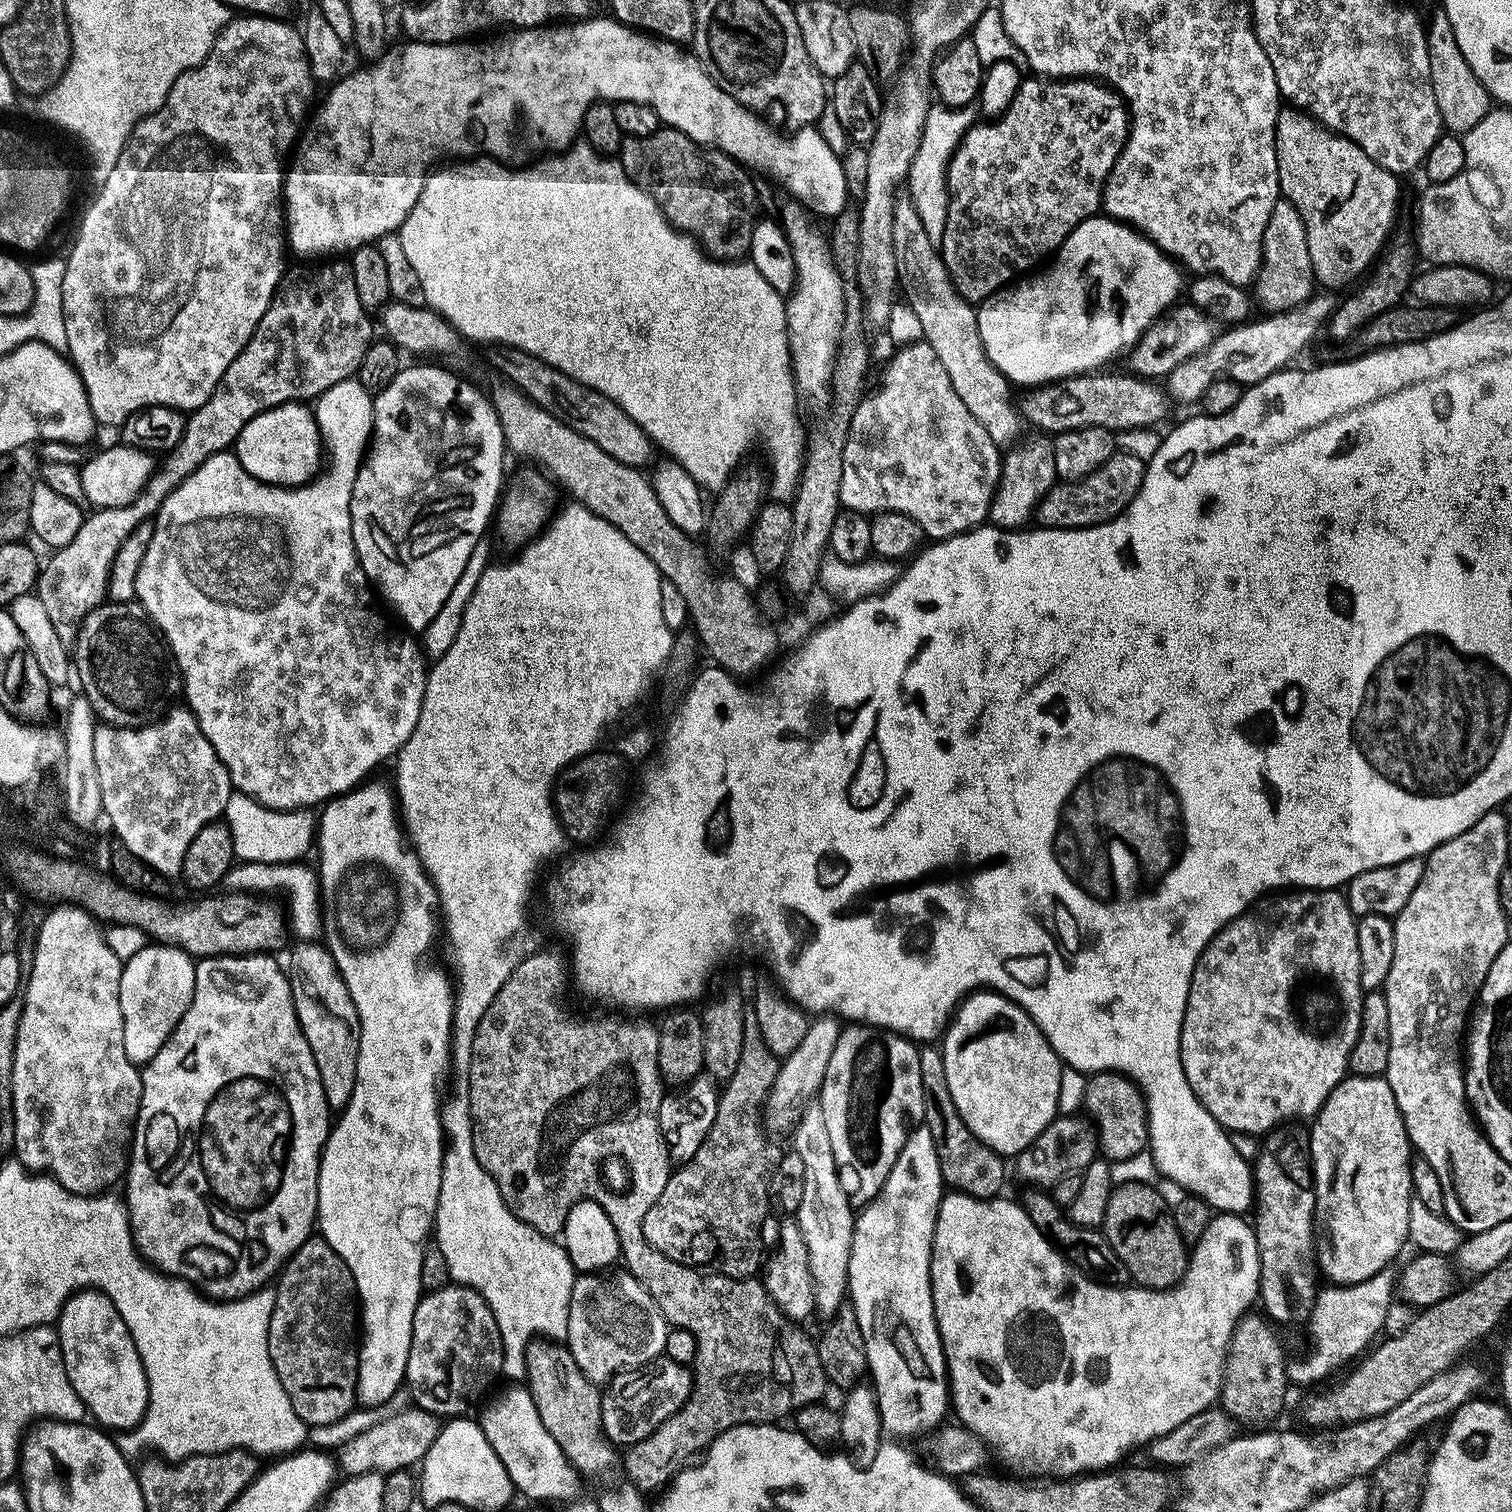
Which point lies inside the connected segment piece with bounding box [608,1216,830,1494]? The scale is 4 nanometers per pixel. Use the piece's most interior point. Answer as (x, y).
(753, 1365)

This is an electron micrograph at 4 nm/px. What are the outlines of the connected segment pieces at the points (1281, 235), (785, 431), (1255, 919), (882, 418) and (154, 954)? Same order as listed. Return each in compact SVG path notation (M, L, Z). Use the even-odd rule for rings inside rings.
M1283 198L1277 200L1274 210L1270 210L1270 222L1266 222L1266 234L1262 238L1262 259L1260 271L1254 281L1254 300L1265 309L1265 313L1285 312L1297 308L1313 295L1312 284L1317 283L1310 262L1310 246L1306 242L1306 226L1302 214L1292 203Z
M586 142L573 143L571 148L559 154L545 155L543 158L537 159L527 166L509 166L491 158L468 158L463 162L452 162L449 164L452 164L449 168L437 167L428 173L426 182L422 186L422 194L418 194L418 202L414 202L414 210L410 210L406 222L402 222L398 233L402 238L402 251L405 252L406 258L410 261L410 266L414 266L414 271L417 272L418 278L422 282L422 290L426 290L427 307L431 308L433 312L440 313L449 324L454 325L461 337L468 339L469 336L472 340L482 340L488 344L487 346L517 348L526 354L534 354L534 358L542 358L542 362L562 370L562 374L570 374L570 378L582 382L582 386L590 386L594 390L598 390L598 394L606 394L606 398L610 398L615 404L622 406L622 410L626 410L626 414L630 414L630 418L634 418L634 422L638 422L638 426L642 426L642 430L646 430L646 434L659 451L661 448L664 454L679 462L695 478L696 483L700 485L701 489L708 490L708 488L712 488L711 490L719 490L723 488L731 476L741 467L740 459L743 458L744 451L751 446L752 439L755 436L776 436L776 453L772 456L772 476L770 472L770 492L771 495L776 495L773 496L776 498L788 498L795 493L802 471L802 428L800 432L800 420L796 417L798 397L796 394L796 383L792 377L792 355L788 353L788 311L786 309L786 300L781 292L774 290L774 286L770 286L770 282L766 282L766 278L762 278L762 274L758 274L758 270L751 262L712 259L687 232L679 232L664 217L662 210L654 202L654 198L650 198L650 194L642 191L624 172L624 167L621 166L619 159L601 156L599 152L596 152Z
M1284 890L1279 894L1265 895L1256 901L1251 910L1235 916L1202 950L1194 966L1186 1014L1182 1018L1180 1057L1182 1070L1186 1070L1186 1082L1190 1082L1202 1106L1206 1106L1208 1113L1229 1133L1267 1134L1285 1122L1295 1121L1292 1120L1295 1116L1315 1117L1330 1093L1349 1075L1350 1050L1354 1050L1354 1042L1358 1040L1362 1026L1362 1002L1365 993L1364 987L1360 985L1356 922L1357 917L1353 916L1348 897L1343 891Z
M923 340L899 347L892 360L889 362L883 376L882 384L878 391L865 395L855 408L850 420L850 430L847 431L846 446L843 447L842 456L842 480L839 482L839 496L841 505L851 512L859 512L863 515L873 516L882 512L894 512L906 514L918 522L924 534L932 540L948 539L958 533L971 531L979 527L988 517L989 504L996 492L997 482L1001 476L1003 457L990 434L981 425L978 418L971 414L962 403L962 398L954 391L954 386L943 369L934 348Z
M149 943L123 963L119 1005L123 1014L123 1045L132 1064L147 1064L165 1044L182 1014L192 1005L195 981L195 959L172 944Z

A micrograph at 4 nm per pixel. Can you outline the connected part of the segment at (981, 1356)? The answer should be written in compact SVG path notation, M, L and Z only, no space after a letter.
M949 1191L944 1199L940 1202L940 1209L936 1212L936 1225L934 1226L934 1234L932 1235L932 1257L930 1258L930 1278L932 1279L932 1301L934 1302L934 1314L936 1315L936 1325L938 1326L938 1334L940 1341L944 1347L944 1357L946 1358L946 1366L948 1367L948 1390L950 1393L950 1408L954 1413L955 1419L963 1424L965 1428L972 1431L982 1441L985 1441L987 1447L991 1449L996 1456L1008 1468L1013 1468L1013 1473L1023 1474L1028 1478L1075 1478L1081 1474L1095 1474L1101 1470L1107 1470L1113 1466L1119 1465L1120 1460L1135 1444L1151 1445L1152 1441L1157 1440L1160 1436L1170 1434L1170 1430L1174 1430L1178 1426L1182 1426L1182 1422L1186 1422L1191 1416L1202 1414L1206 1409L1213 1407L1217 1403L1220 1386L1224 1383L1224 1359L1228 1353L1228 1343L1232 1341L1232 1331L1236 1328L1236 1323L1240 1321L1240 1317L1249 1311L1248 1308L1253 1303L1257 1303L1260 1294L1260 1259L1258 1258L1258 1242L1256 1241L1256 1230L1251 1223L1244 1221L1245 1217L1240 1214L1216 1214L1213 1215L1209 1225L1206 1226L1205 1233L1202 1234L1200 1240L1191 1249L1188 1258L1188 1268L1181 1278L1172 1288L1142 1288L1139 1286L1113 1286L1107 1282L1101 1282L1099 1279L1093 1278L1091 1275L1085 1274L1077 1265L1066 1259L1065 1253L1056 1247L1053 1241L1045 1238L1038 1230L1038 1226L1034 1226L1034 1222L1030 1222L1030 1218L1024 1213L1023 1207L1019 1203L1016 1204L1012 1200L1004 1200L1005 1198L993 1198L990 1200L979 1200L973 1196L967 1196L961 1192Z

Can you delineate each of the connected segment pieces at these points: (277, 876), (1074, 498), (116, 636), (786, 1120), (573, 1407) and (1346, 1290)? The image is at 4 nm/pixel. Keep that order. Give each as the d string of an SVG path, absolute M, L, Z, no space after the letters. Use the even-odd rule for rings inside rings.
M240 862L233 865L225 876L225 887L234 892L252 891L268 894L272 890L280 890L288 894L288 926L298 936L297 939L308 942L315 939L322 928L322 897L319 888L319 873L305 865L295 863L258 863ZM230 887L230 888L228 888Z
M1116 451L1105 464L1098 466L1098 470L1094 470L1094 474L1081 480L1053 484L1052 489L1041 498L1040 505L1036 507L1035 523L1041 528L1093 528L1120 516L1122 510L1126 510L1126 506L1130 506L1130 502L1138 494L1145 467L1145 461L1134 458L1134 454Z
M105 602L98 605L82 621L74 641L74 676L75 679L76 676L80 679L80 684L84 687L81 688L82 694L90 702L97 721L113 724L115 728L135 728L148 718L143 716L148 716L151 712L163 713L169 707L168 699L175 692L179 693L182 688L182 681L160 629L150 619L148 611L138 602L131 604Z
M824 1014L813 1019L809 1023L806 1038L802 1038L802 1046L798 1046L794 1054L783 1057L766 1105L766 1124L773 1133L791 1133L795 1129L802 1105L808 1102L803 1100L808 1100L811 1096L813 1099L819 1093L826 1078L826 1065L830 1063L830 1054L834 1054L834 1046L838 1043L841 1027L841 1021L832 1014Z
M560 1342L529 1344L524 1351L524 1371L526 1387L533 1396L543 1426L580 1476L604 1476L618 1468L618 1448L603 1432L601 1389L578 1370L578 1362L574 1362L567 1346Z
M1387 1267L1366 1282L1329 1283L1328 1288L1321 1287L1317 1291L1312 1303L1312 1315L1306 1321L1306 1329L1308 1328L1309 1334L1312 1335L1312 1353L1301 1360L1289 1359L1286 1364L1293 1385L1322 1379L1323 1376L1330 1375L1335 1368L1342 1367L1351 1356L1359 1357L1362 1348L1369 1347L1368 1342L1383 1328L1388 1320L1388 1311L1392 1308L1394 1287L1398 1282L1394 1272L1392 1276L1392 1271L1391 1267Z

